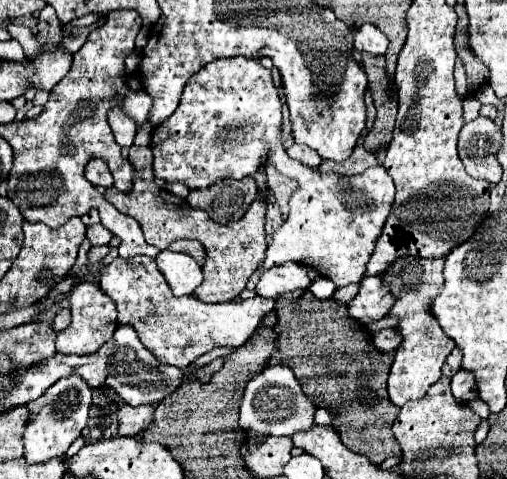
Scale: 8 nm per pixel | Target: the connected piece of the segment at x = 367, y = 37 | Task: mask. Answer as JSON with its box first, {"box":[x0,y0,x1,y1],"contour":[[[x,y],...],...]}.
{"box":[355,24,389,54],"contour":[[[365,24],[355,30],[355,50],[357,52],[369,52],[369,54],[385,54],[389,46],[389,40],[383,32],[379,32],[375,26]]]}

